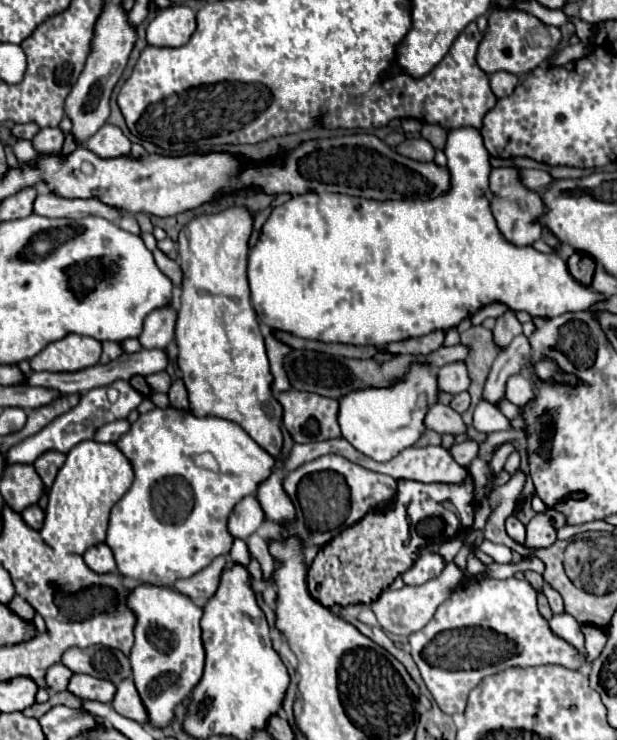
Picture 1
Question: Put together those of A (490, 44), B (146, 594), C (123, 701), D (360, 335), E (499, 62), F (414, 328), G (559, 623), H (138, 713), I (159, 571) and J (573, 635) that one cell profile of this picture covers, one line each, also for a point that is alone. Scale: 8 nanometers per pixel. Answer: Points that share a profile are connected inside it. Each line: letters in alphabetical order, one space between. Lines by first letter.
A E
B
C H
D F
G J
I

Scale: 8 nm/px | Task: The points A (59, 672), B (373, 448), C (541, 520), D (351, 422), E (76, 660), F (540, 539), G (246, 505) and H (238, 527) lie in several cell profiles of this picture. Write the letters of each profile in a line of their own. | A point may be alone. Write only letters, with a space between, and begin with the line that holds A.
A
B D
C F
E
G H

